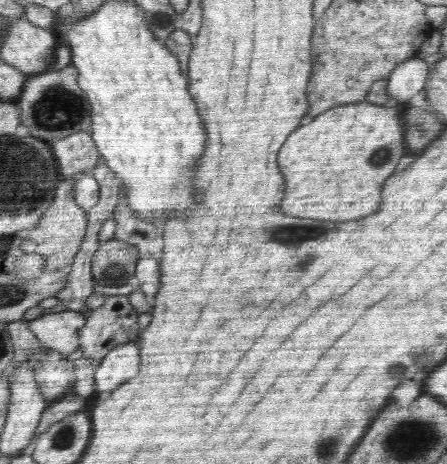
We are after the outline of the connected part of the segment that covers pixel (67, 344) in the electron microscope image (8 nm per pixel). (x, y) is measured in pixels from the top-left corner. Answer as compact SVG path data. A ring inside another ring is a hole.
M69 309L27 321L29 330L45 348L65 356L79 347L80 331L85 323L85 314Z

